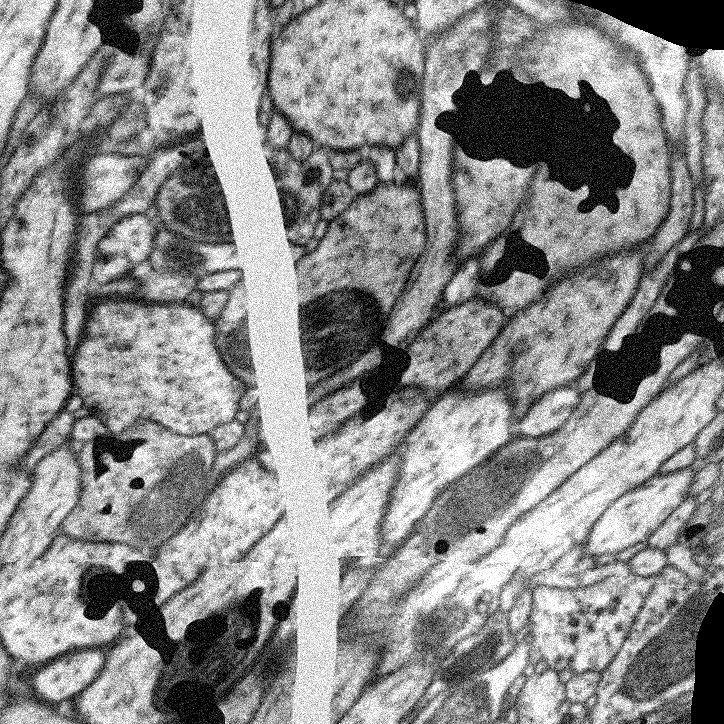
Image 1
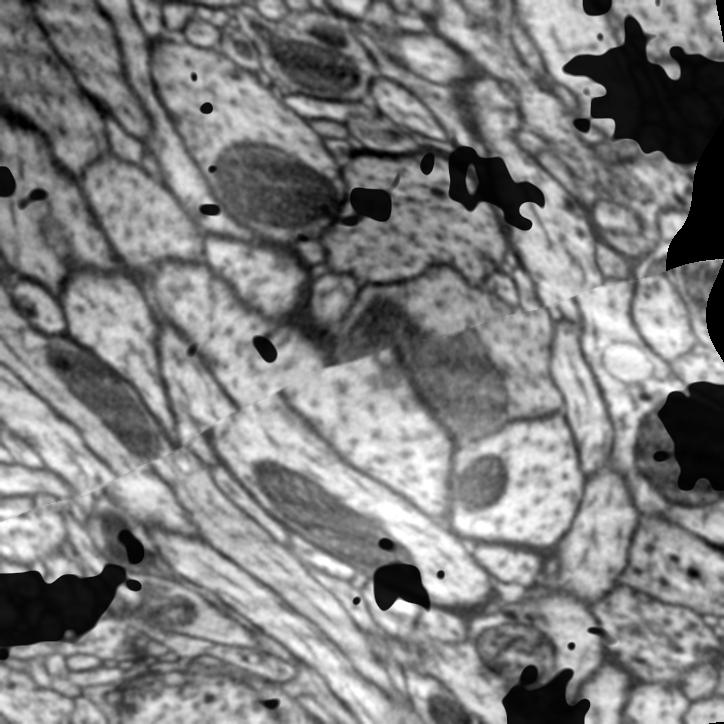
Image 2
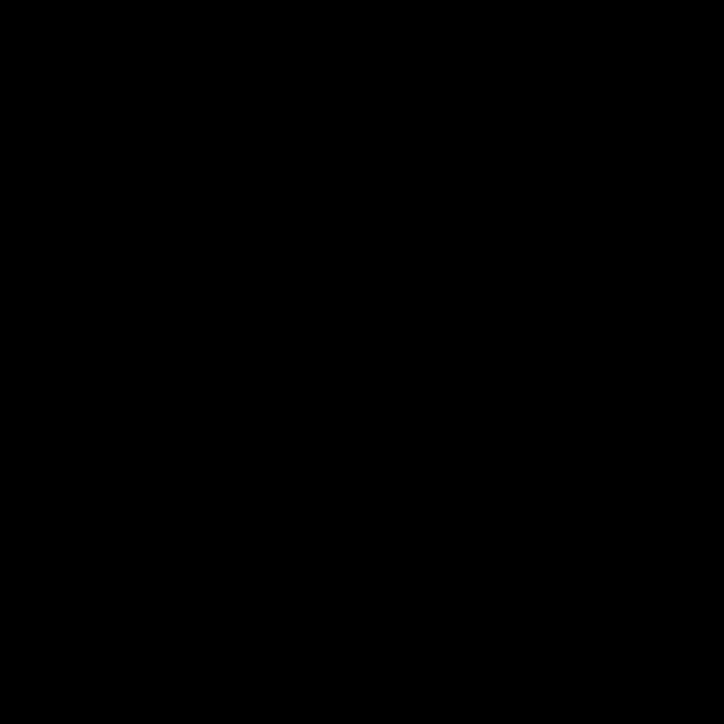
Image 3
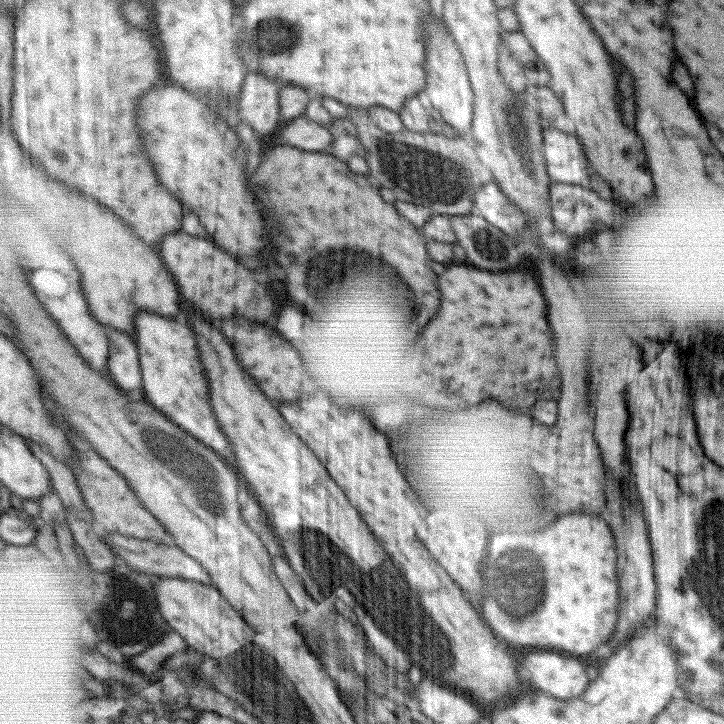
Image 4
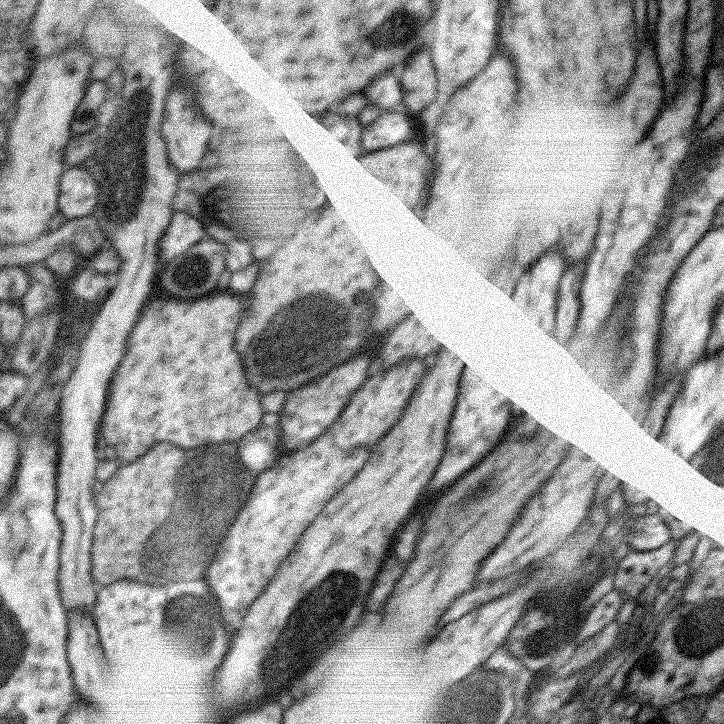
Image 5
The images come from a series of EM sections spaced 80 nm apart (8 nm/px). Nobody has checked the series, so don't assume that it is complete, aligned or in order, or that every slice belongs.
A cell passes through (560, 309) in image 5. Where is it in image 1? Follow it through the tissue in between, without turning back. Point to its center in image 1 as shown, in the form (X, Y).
(549, 411)

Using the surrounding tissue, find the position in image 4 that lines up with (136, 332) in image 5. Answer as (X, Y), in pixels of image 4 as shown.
(537, 299)

